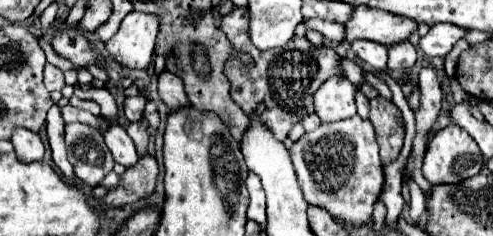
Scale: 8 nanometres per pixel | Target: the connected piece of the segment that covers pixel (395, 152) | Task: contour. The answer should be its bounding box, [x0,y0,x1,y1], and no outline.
[369,96,405,166]

